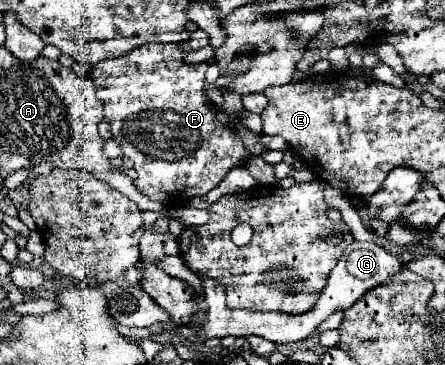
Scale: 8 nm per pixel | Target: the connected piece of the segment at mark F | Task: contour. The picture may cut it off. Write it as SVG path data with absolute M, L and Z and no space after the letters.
M148 42L141 47L131 51L126 56L122 56L116 59L104 60L93 66L90 71L90 77L96 87L96 96L105 104L105 118L107 118L107 124L111 128L111 134L113 134L113 140L123 148L123 156L127 156L129 160L133 160L133 168L137 170L137 180L133 182L135 188L145 194L149 200L153 202L161 202L165 206L183 206L189 198L193 196L205 196L209 190L213 190L227 174L229 170L241 166L243 162L247 162L249 158L253 156L263 156L267 152L267 148L263 146L263 134L255 134L251 132L237 116L231 116L223 110L219 110L215 104L209 102L207 94L205 94L205 71L209 68L209 62L199 62L199 64L187 64L183 61L183 51L180 44L176 43L156 43Z

